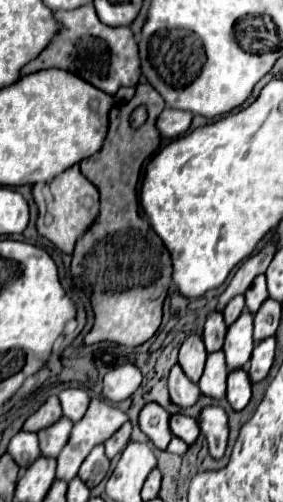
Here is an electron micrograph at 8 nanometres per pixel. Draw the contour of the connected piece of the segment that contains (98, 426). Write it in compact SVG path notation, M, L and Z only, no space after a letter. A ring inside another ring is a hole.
M91 399L87 415L83 415L79 423L73 423L71 439L57 457L57 479L73 479L87 453L97 443L103 443L107 437L111 437L125 421L127 415L115 405L103 399Z

